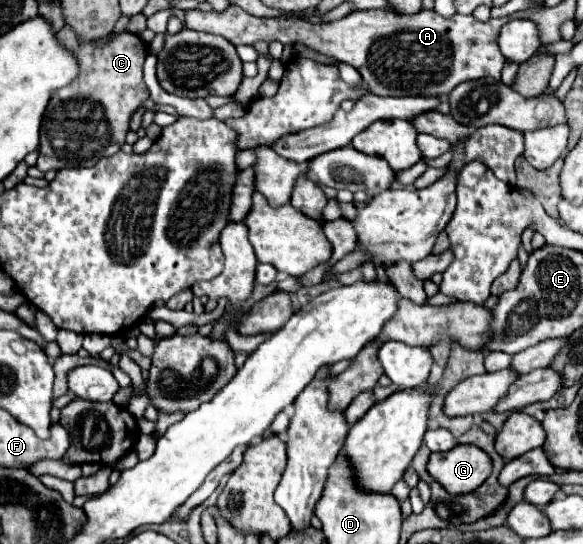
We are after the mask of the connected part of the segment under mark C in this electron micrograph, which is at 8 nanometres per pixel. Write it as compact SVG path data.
M64 26L58 32L58 42L76 54L80 70L78 78L74 78L70 86L56 90L50 96L50 106L46 106L46 114L42 118L44 134L40 134L40 158L36 162L36 168L42 172L76 168L84 164L90 166L104 156L114 156L126 140L130 116L148 98L148 88L142 80L142 64L148 48L136 34L112 34L112 40L106 46L94 46L94 42L80 44L74 32Z

